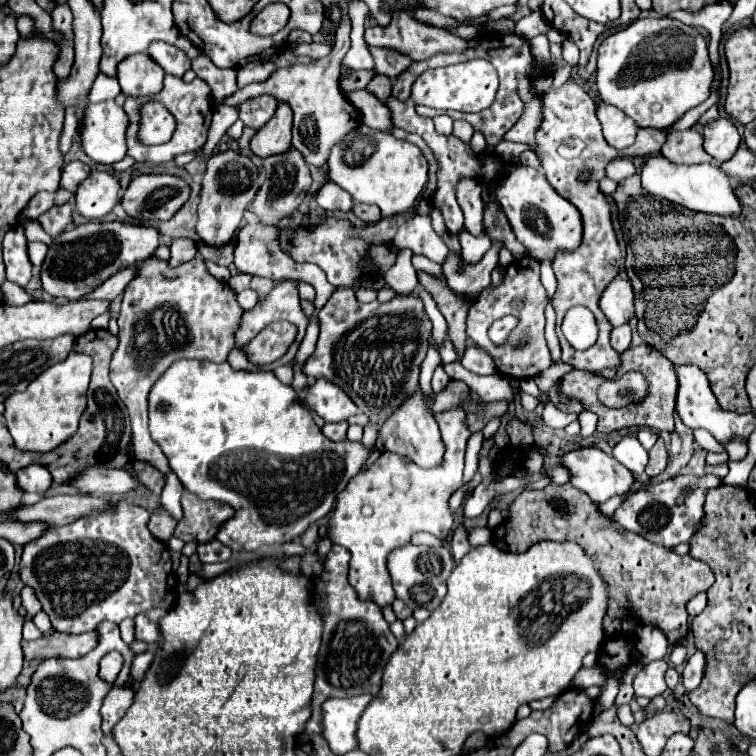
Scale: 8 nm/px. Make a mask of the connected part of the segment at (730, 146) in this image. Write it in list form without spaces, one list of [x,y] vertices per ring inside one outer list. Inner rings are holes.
[[[717,118],[711,124],[707,124],[703,136],[705,136],[705,150],[719,164],[729,160],[741,142],[739,132],[729,118]]]

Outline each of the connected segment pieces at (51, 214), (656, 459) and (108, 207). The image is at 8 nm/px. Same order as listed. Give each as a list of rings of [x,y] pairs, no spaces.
[[[65,202],[61,206],[55,206],[55,208],[49,208],[45,214],[39,216],[39,222],[43,226],[43,230],[55,238],[59,236],[59,232],[63,232],[73,220],[71,220],[71,212],[73,212],[73,206],[71,202]]]
[[[659,440],[651,450],[649,450],[649,464],[647,464],[647,476],[657,476],[657,474],[661,474],[663,470],[665,470],[665,466],[667,466],[667,450],[665,450],[665,446],[663,446],[663,442]]]
[[[93,172],[75,192],[75,208],[81,216],[99,220],[119,204],[119,180],[109,172]]]

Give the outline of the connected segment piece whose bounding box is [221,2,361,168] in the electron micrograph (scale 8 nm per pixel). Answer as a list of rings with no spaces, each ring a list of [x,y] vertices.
[[[339,2],[339,8],[343,8],[343,24],[337,26],[337,38],[333,42],[333,50],[329,56],[317,60],[311,66],[289,66],[281,68],[275,74],[271,74],[265,82],[259,84],[247,84],[245,88],[239,88],[235,94],[223,98],[221,104],[237,106],[247,98],[255,96],[275,96],[277,100],[287,102],[293,108],[295,124],[293,124],[293,146],[303,154],[305,162],[311,166],[323,166],[329,158],[331,148],[343,140],[353,128],[361,124],[361,116],[357,108],[347,100],[347,96],[339,88],[339,60],[345,56],[349,48],[349,32],[351,32],[351,20],[347,16],[347,2]]]

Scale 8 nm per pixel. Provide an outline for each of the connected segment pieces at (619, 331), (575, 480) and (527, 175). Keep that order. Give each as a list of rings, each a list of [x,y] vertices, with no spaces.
[[[629,324],[613,328],[613,332],[611,332],[611,346],[619,354],[625,352],[631,346],[631,328],[629,328]]]
[[[595,446],[569,450],[569,452],[559,456],[559,462],[571,474],[569,484],[583,490],[583,492],[587,492],[591,496],[591,500],[595,500],[597,504],[603,504],[607,498],[611,498],[615,494],[627,494],[629,486],[633,482],[633,474],[621,462],[617,462],[613,456],[601,452]]]
[[[511,164],[507,176],[495,190],[497,202],[503,206],[503,212],[517,236],[525,246],[527,254],[539,262],[553,260],[557,252],[573,252],[581,246],[583,240],[583,220],[579,210],[559,196],[547,178],[535,168],[523,164]]]

